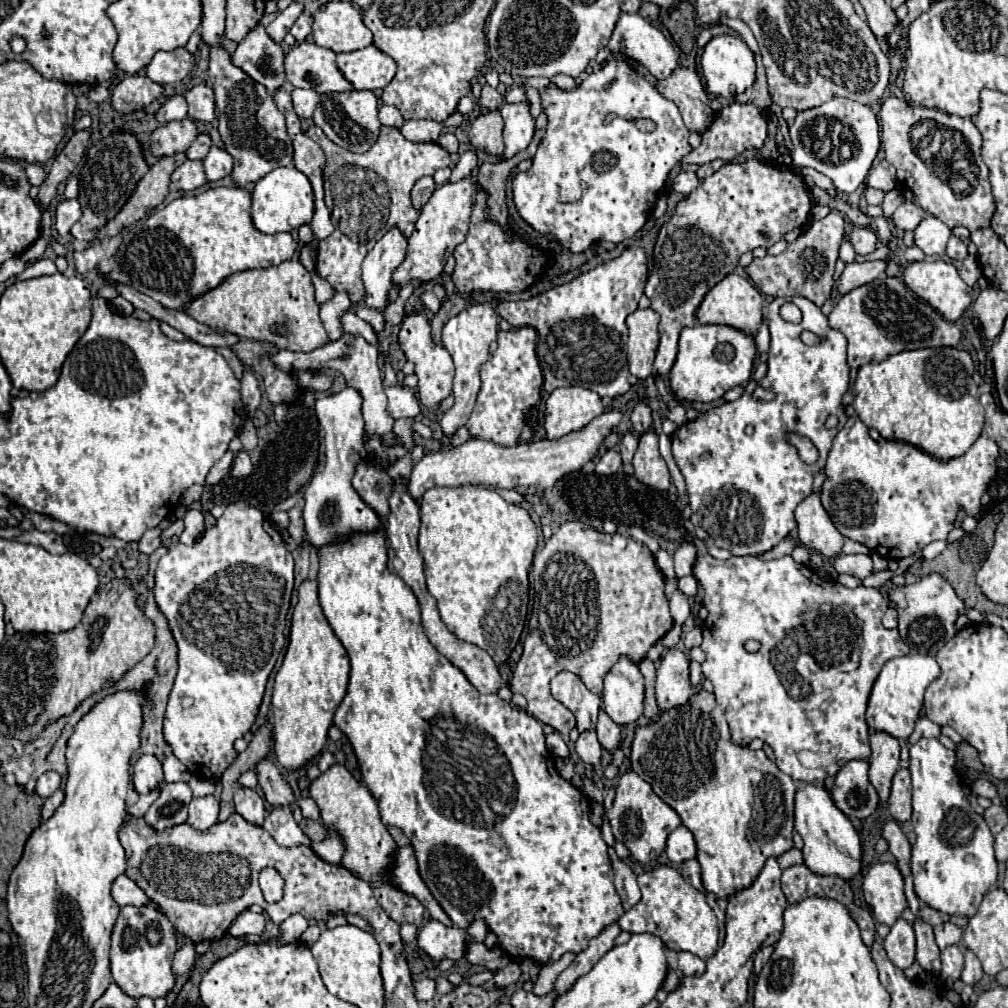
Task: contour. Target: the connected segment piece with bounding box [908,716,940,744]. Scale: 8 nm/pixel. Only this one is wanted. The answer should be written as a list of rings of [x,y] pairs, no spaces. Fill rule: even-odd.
[[[926,716],[920,718],[916,722],[916,728],[914,728],[914,734],[910,736],[910,744],[914,744],[918,738],[938,738],[940,736],[940,726],[936,726],[934,722],[930,722]]]

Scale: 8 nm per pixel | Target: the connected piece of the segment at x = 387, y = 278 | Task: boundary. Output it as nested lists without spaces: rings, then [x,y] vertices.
[[[394,226],[376,242],[376,246],[364,258],[362,280],[366,286],[366,304],[370,308],[382,310],[386,306],[388,292],[392,288],[392,272],[402,264],[406,246],[406,236]]]

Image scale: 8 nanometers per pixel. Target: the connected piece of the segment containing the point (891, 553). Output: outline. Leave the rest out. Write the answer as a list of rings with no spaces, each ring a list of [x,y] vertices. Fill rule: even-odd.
[[[850,416],[846,426],[836,434],[826,462],[826,480],[820,492],[822,506],[844,538],[856,540],[888,560],[896,560],[914,554],[934,540],[946,540],[960,510],[964,510],[966,516],[980,518],[980,496],[988,490],[992,478],[996,476],[996,458],[1000,454],[1000,448],[986,434],[982,434],[964,456],[948,462],[940,462],[906,442],[868,438],[868,428],[860,422],[860,418]]]

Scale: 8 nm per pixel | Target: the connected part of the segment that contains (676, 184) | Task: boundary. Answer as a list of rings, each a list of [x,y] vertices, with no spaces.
[[[680,172],[672,182],[672,188],[680,194],[690,194],[698,186],[700,186],[700,180],[698,180],[696,172]]]

